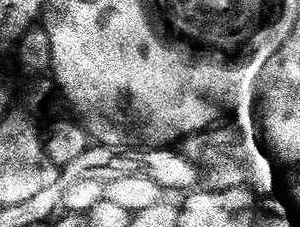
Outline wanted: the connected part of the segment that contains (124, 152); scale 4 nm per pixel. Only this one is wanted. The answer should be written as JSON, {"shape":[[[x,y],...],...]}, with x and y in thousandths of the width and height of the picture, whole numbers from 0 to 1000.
{"shape":[[[327,630],[290,643],[240,709],[200,736],[200,789],[217,819],[240,828],[260,797],[347,797],[370,811],[400,780],[493,780],[520,797],[557,846],[607,841],[667,806],[667,740],[603,661],[567,639],[473,639],[487,648],[390,648],[380,630]]]}

